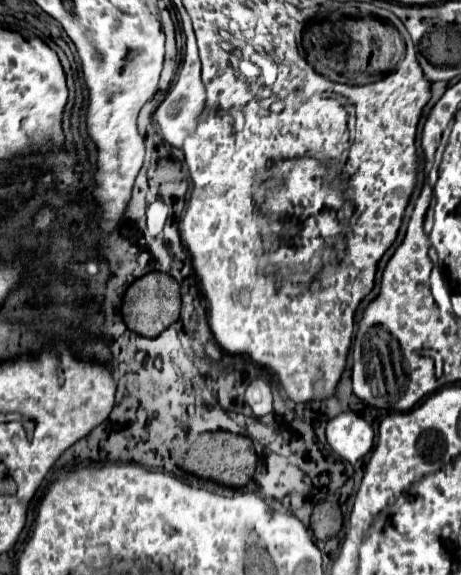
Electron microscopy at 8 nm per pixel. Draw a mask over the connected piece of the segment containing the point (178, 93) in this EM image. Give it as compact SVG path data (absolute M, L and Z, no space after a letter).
M184 20L184 22L186 24L182 26L182 30L186 34L186 54L184 54L182 66L176 74L176 82L170 86L170 90L166 92L166 98L162 100L162 104L154 112L154 120L158 124L162 138L174 148L182 148L184 138L196 130L198 120L200 120L204 106L206 106L206 92L204 92L204 84L200 80L200 60L198 60L198 48L196 48L194 32L192 32L192 26L188 24L188 20Z

